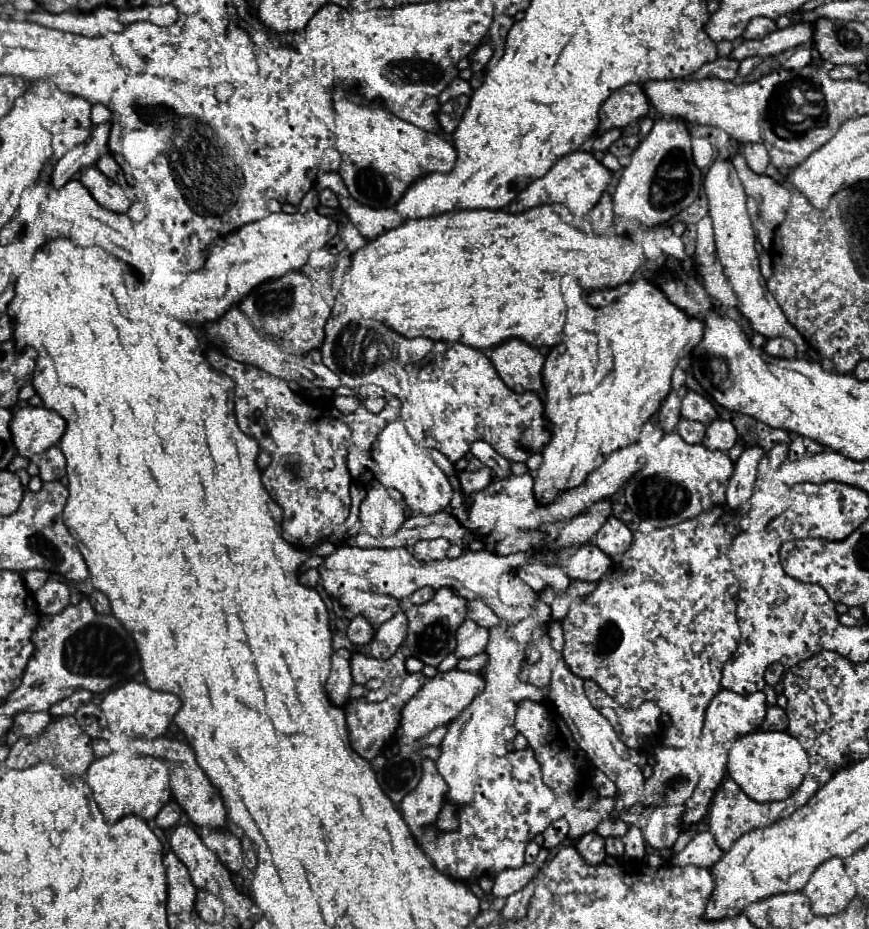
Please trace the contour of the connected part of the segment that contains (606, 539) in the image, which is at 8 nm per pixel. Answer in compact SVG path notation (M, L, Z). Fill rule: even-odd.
M608 517L608 521L600 527L600 533L596 533L596 545L608 553L608 555L618 555L624 553L630 543L632 543L632 531L618 519L618 517Z

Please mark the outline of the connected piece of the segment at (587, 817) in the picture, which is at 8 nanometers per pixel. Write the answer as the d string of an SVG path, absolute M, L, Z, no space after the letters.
M593 809L576 810L570 817L570 839L580 839L586 833L594 831L599 821L595 821L595 811Z

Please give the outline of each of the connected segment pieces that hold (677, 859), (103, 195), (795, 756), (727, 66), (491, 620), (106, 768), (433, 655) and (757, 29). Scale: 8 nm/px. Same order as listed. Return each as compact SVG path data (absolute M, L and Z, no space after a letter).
M700 831L692 841L676 855L670 857L672 865L698 865L710 869L722 857L722 849L716 845L710 831Z
M88 167L82 173L80 181L92 193L92 197L98 201L100 207L104 207L108 211L116 211L116 213L128 211L130 199L124 195L124 189L118 183L114 183L112 179L108 179L106 175L102 175L96 167Z
M752 731L728 747L728 773L754 801L780 801L790 797L808 773L810 761L796 737L788 731Z
M718 57L716 61L712 63L706 63L702 65L694 77L696 79L702 79L702 77L718 77L718 79L726 79L726 81L734 81L738 77L738 67L740 63L736 59L730 59L730 57Z
M480 599L468 603L468 619L476 621L478 625L482 625L482 627L486 627L486 629L496 627L496 625L500 623L500 619L494 615L494 611L492 611L486 603L482 603Z
M110 753L106 757L98 757L90 765L86 781L92 787L94 799L108 821L118 821L124 815L140 815L142 819L152 819L162 809L162 805L172 799L170 769L162 759L152 755Z
M440 587L436 591L436 595L422 605L412 605L408 609L408 619L410 619L410 631L408 631L408 639L406 639L406 649L412 657L422 659L422 663L426 665L434 665L438 667L440 661L454 651L456 647L456 629L460 627L460 623L466 619L466 599L454 595L452 589L448 587Z
M756 17L756 19L752 19L748 23L748 27L742 33L742 37L744 39L758 39L758 37L764 37L764 35L772 33L774 29L776 29L776 25L774 25L772 19L768 19L768 17Z

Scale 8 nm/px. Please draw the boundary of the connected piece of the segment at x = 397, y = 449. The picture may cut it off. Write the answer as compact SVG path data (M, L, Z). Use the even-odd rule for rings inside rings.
M402 419L392 421L380 431L368 455L376 463L378 481L388 489L390 487L398 489L404 495L404 501L410 509L422 515L432 515L442 509L448 509L450 499L452 499L452 485L448 477L438 469L432 457L424 449L420 449L420 445L406 433Z

